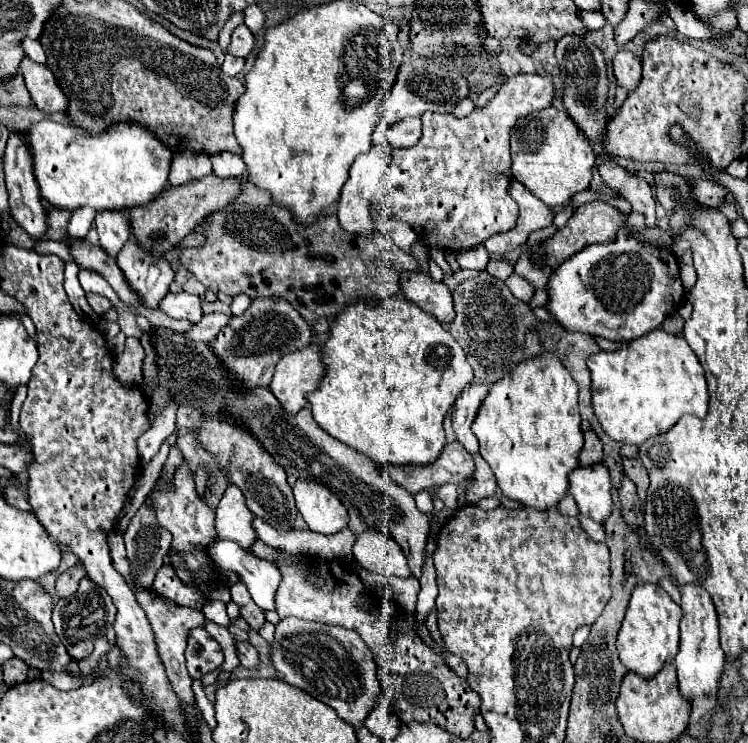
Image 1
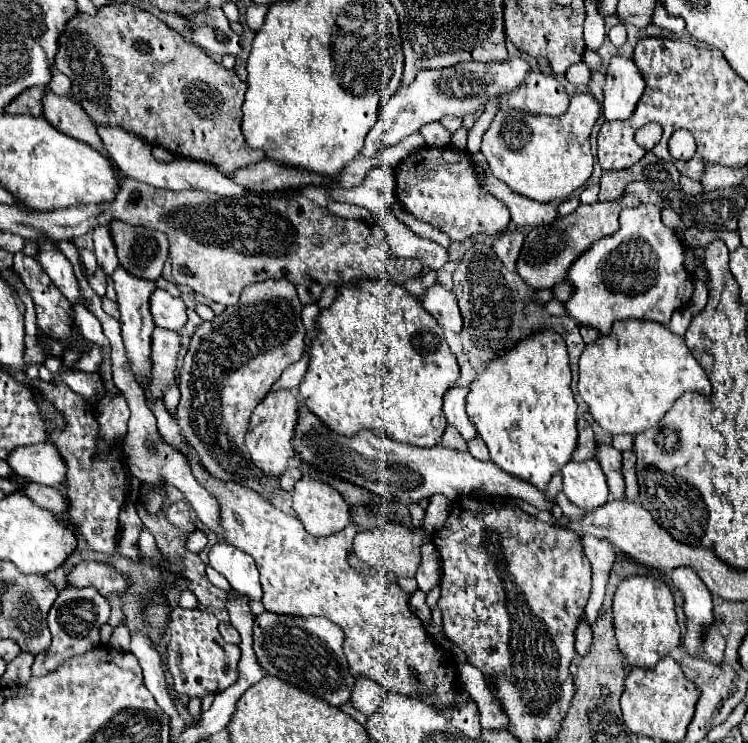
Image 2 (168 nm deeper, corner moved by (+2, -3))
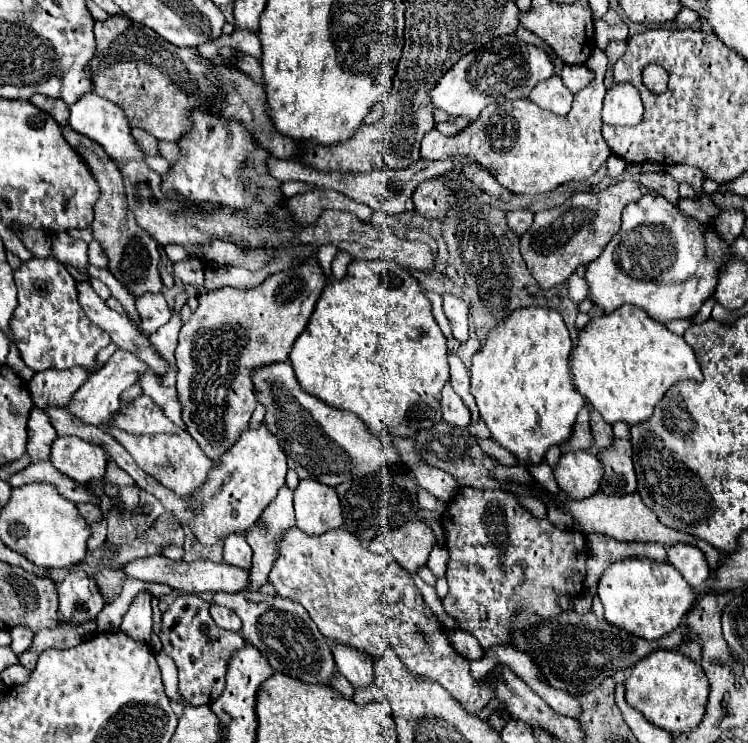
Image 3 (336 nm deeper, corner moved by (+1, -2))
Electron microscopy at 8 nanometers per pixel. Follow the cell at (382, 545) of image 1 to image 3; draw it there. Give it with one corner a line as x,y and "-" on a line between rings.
413,520
401,528
383,532
369,542
369,550
375,554
391,556
401,568
415,574
421,566
427,564
431,548
437,544
429,526

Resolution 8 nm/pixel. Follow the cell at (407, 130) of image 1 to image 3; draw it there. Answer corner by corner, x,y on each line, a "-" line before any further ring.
459,116
459,118
451,118
451,120
447,120
447,122
439,122
439,124
437,124
437,130
439,130
443,136
455,136
455,134
459,134
467,124
469,124
469,120
463,118
463,116

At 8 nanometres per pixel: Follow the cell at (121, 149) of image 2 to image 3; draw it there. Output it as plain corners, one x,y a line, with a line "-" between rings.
85,94
81,98
81,102
69,106
69,110
71,110
69,126
75,132
79,132
79,134
91,138
93,142
97,142
99,146
103,146
105,152
113,160
129,160
129,158
135,158
139,162
143,160
145,152
135,146
135,142
131,138
131,126
129,126
129,122
127,122
127,118
125,118
125,114
123,114
121,108
117,108
115,104
111,104
109,100
105,100
105,98
97,96
97,94

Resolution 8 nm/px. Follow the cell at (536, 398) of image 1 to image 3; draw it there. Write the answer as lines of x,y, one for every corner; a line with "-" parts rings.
527,306
503,318
487,336
487,342
475,352
471,366
471,394
475,396
481,418
491,430
491,438
511,450
519,462
539,464
549,446
559,446
571,436
577,412
585,398
575,390
569,374
569,354
573,342
561,314
553,308

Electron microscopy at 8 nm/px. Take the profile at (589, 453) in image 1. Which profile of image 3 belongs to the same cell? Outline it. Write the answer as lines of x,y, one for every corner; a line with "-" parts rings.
583,408
573,424
571,438
565,440
559,448
561,452
577,452
577,450
591,450
591,446
593,446
593,436
589,428
589,412
587,408

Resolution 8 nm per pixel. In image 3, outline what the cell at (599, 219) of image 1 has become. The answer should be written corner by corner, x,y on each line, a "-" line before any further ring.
623,180
595,194
577,192
561,206
535,214
531,228
525,234
521,234
519,246
521,246
521,256
531,276
537,280
537,284
543,290
565,284
567,278
581,264
593,262
603,252
605,244
619,232
621,212
625,204
639,200
639,196
641,196
639,184
631,180

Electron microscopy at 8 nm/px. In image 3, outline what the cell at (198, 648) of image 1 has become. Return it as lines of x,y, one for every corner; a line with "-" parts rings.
181,594
173,604
169,604
161,620
159,636
163,642
163,652
175,660
179,670
179,696
193,706
211,704
219,698
225,688
229,658
245,642
239,632
227,632
219,628
209,616
209,606
211,602
195,594

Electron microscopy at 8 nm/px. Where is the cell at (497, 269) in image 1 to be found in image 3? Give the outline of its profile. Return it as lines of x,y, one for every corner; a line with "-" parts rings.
527,208
511,210
511,212
507,212
507,220
509,220
509,226
515,230
515,234
521,236
533,224
533,212

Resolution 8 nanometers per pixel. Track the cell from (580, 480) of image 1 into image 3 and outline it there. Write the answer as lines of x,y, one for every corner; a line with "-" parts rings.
569,452
561,454
559,462
553,466
553,474
559,488
569,498
583,500
599,490
603,466
591,452

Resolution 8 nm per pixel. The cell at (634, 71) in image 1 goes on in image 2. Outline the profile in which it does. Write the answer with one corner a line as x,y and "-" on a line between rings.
614,55
606,69
602,111
606,121
628,119
644,93
644,77
632,59

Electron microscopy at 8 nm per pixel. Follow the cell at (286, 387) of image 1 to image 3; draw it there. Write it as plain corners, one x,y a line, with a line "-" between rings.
51,406
45,412
51,418
51,424
59,436
79,436
83,440
89,440
93,444
101,444
103,448
107,448
113,460
117,462
117,466
125,470
139,488
151,492
163,504
163,508
171,514
173,524
191,528
203,546
213,546
225,540
227,536
245,532
249,526
253,526
253,522
259,518
263,508
277,496
277,490
285,482
285,474
287,474
285,454
279,446
279,440
265,428
265,424
261,424
257,430
245,430
239,436
239,440
219,458
219,464
211,468
203,488
197,488
191,494
191,500
183,502
179,496
175,496
175,492
171,492
171,488
157,484
153,476
147,476
147,472
143,472
131,460
129,452
125,452
119,444
115,444
115,440
107,436
101,428
83,424
79,418
71,416
65,408

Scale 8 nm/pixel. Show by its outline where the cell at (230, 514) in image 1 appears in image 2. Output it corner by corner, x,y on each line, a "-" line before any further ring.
192,533
190,541
186,543
186,547
188,547
190,551
194,551
194,553
206,549
206,545
208,545
208,537
206,537
206,533

